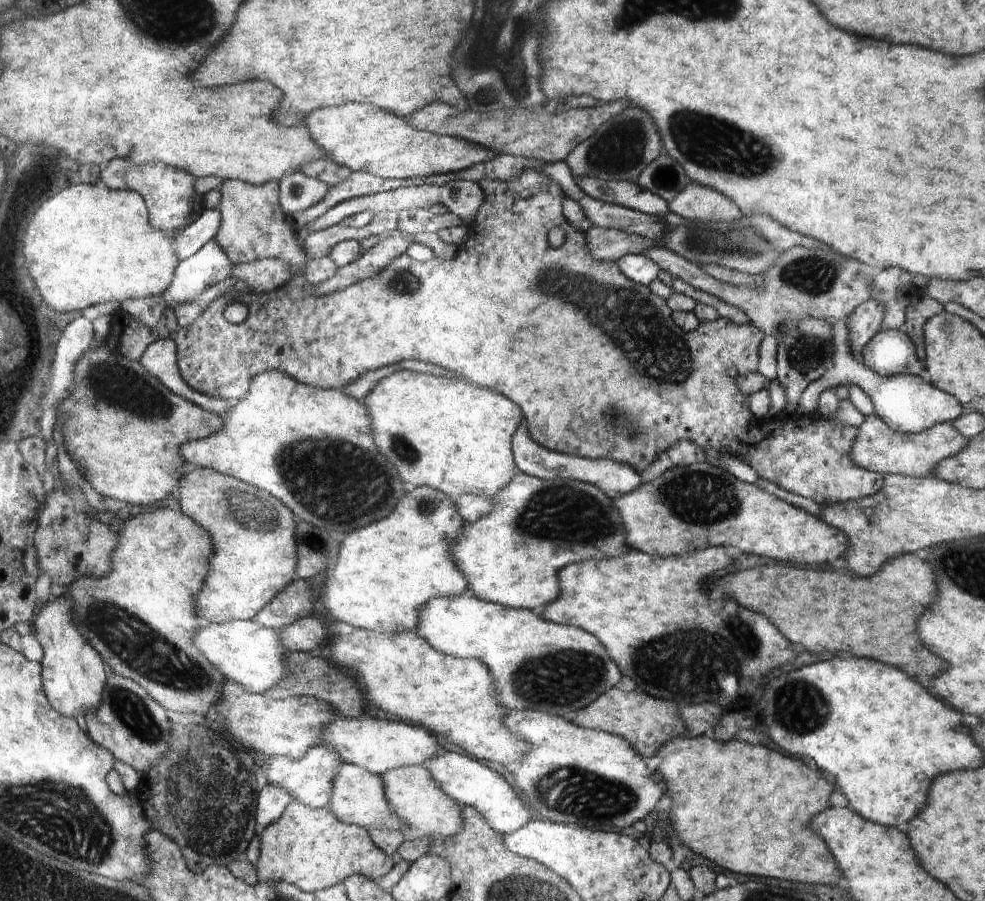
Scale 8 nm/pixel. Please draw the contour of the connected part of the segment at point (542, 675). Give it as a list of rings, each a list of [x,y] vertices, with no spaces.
[[[468,591],[459,596],[430,598],[420,610],[415,633],[426,638],[426,642],[434,646],[434,650],[442,650],[444,655],[476,658],[480,662],[486,662],[486,666],[494,670],[494,678],[498,678],[498,694],[502,694],[502,704],[518,708],[516,711],[532,708],[571,720],[578,710],[589,706],[590,702],[615,687],[624,677],[618,672],[618,666],[608,656],[600,640],[584,632],[582,628],[554,624],[532,610],[506,608],[500,604],[484,602]]]

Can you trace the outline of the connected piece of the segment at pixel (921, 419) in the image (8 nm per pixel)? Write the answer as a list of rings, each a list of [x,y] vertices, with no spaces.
[[[846,319],[830,320],[833,334],[834,355],[830,369],[826,370],[822,377],[804,390],[798,400],[795,414],[809,416],[817,414],[818,398],[822,390],[830,390],[830,388],[839,385],[857,385],[868,394],[873,404],[875,415],[888,424],[894,431],[902,433],[920,433],[928,428],[932,428],[936,424],[952,423],[956,418],[964,414],[963,406],[950,394],[934,388],[930,383],[927,384],[922,378],[915,375],[894,375],[880,376],[874,370],[870,370],[866,364],[862,364],[861,358],[854,358],[852,348],[850,348],[850,336],[848,336],[848,328],[846,328]]]

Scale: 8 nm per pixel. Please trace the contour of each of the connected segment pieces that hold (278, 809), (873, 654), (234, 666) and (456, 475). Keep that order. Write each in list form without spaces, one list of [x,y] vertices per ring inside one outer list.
[[[266,785],[260,790],[257,801],[257,834],[260,835],[268,826],[275,824],[291,801],[290,794],[280,786]]]
[[[905,553],[888,560],[878,572],[880,574],[874,574],[874,578],[858,578],[848,574],[830,574],[830,570],[820,572],[774,564],[770,566],[770,582],[760,582],[762,578],[758,578],[758,568],[752,568],[736,574],[726,574],[718,579],[715,586],[724,586],[722,594],[728,594],[742,606],[750,610],[762,610],[768,618],[774,618],[774,626],[778,626],[778,630],[782,630],[782,634],[786,634],[790,642],[802,644],[812,654],[822,654],[826,650],[832,654],[854,652],[854,656],[866,656],[890,666],[898,666],[913,678],[923,674],[937,677],[946,670],[946,664],[940,656],[922,646],[916,632],[916,624],[922,612],[936,600],[936,580],[930,563],[912,553]]]
[[[233,620],[226,623],[204,623],[194,636],[196,648],[226,676],[236,682],[242,690],[262,694],[274,686],[283,685],[291,676],[288,666],[287,648],[282,642],[282,631],[266,628],[253,620]]]
[[[398,370],[380,380],[363,403],[369,410],[378,452],[390,458],[394,468],[398,468],[396,472],[403,483],[438,490],[451,500],[458,499],[462,494],[488,498],[509,486],[519,472],[512,456],[512,436],[524,416],[512,400],[496,392],[452,378],[436,378],[410,370]]]

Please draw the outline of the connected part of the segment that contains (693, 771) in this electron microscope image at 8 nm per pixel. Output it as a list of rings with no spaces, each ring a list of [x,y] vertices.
[[[706,736],[674,738],[674,742],[662,750],[662,758],[658,772],[670,782],[674,794],[674,828],[688,848],[710,858],[724,870],[740,874],[836,884],[842,874],[838,863],[830,854],[829,846],[810,828],[810,820],[830,807],[830,780],[822,772],[814,772],[802,760],[766,746],[750,746],[738,740],[716,742]]]

